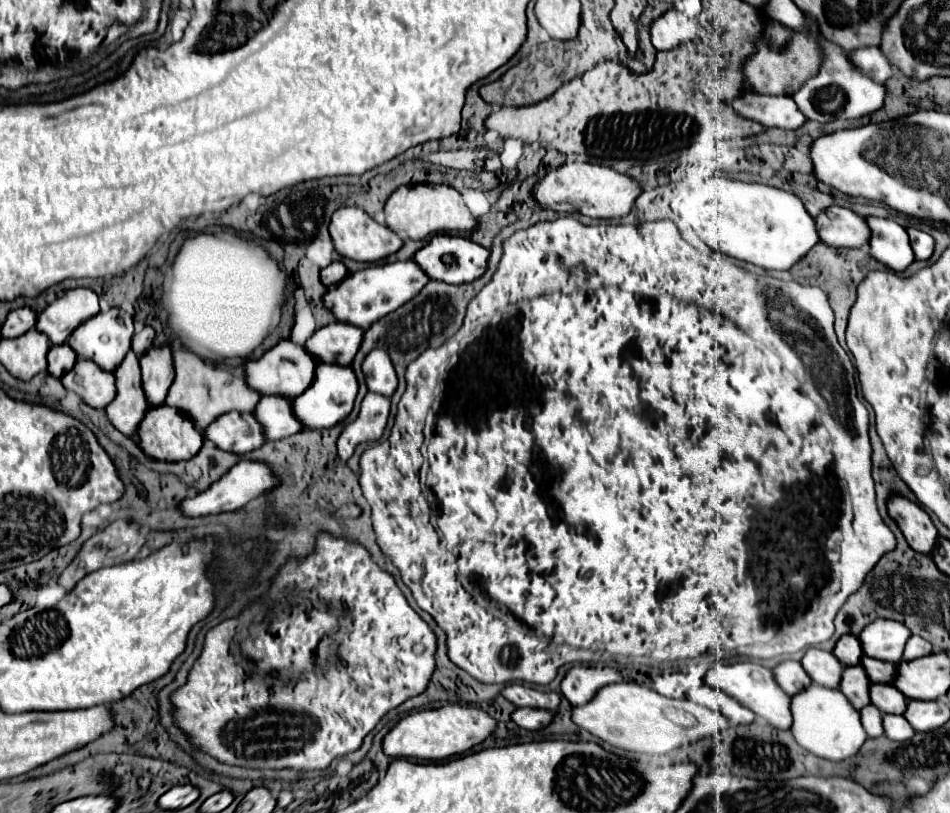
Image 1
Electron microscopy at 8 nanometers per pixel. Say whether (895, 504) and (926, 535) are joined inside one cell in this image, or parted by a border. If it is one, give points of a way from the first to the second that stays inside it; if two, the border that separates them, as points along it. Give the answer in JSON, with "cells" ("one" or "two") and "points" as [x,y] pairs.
{"cells":"one","points":[[911,520]]}

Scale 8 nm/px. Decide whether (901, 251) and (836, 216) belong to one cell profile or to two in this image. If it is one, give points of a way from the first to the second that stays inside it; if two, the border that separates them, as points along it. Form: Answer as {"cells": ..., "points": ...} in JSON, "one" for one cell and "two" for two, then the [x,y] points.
{"cells":"two","points":[[866,219],[866,221],[868,222],[868,227],[871,231],[871,239],[869,240],[868,248]]}

